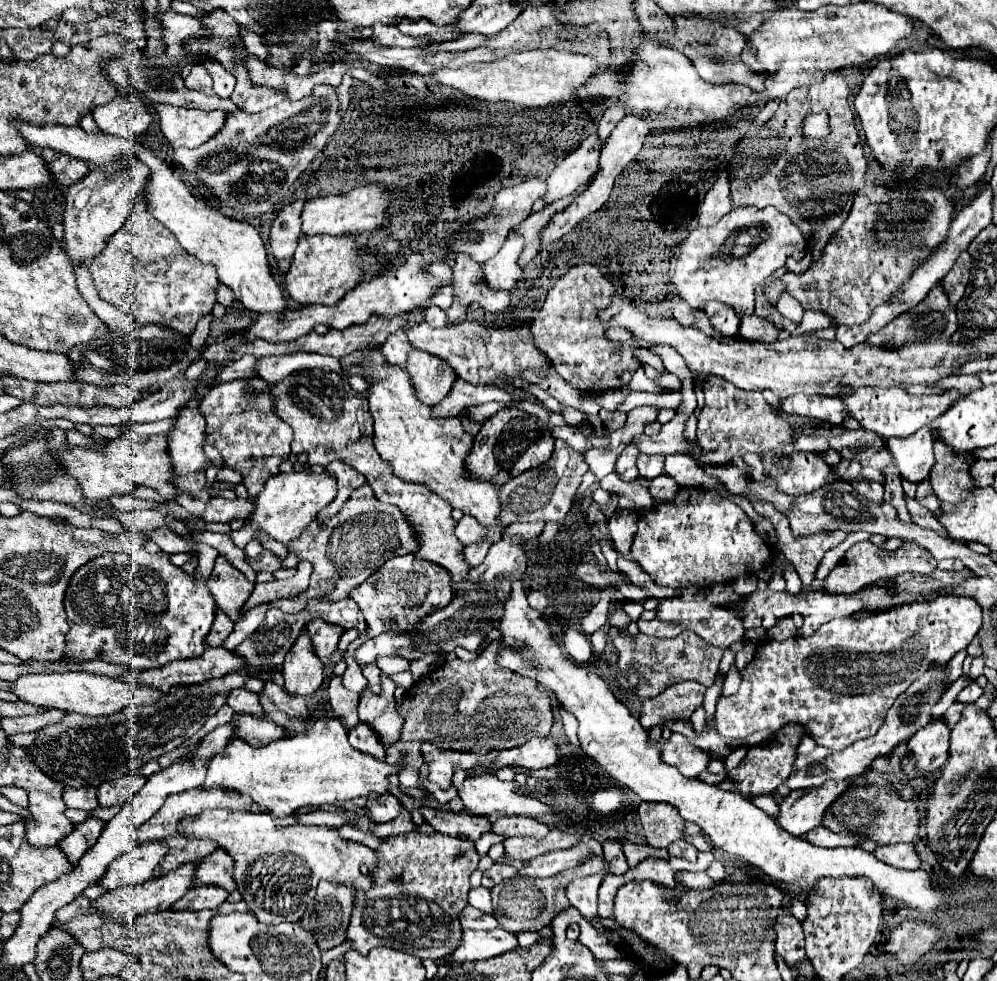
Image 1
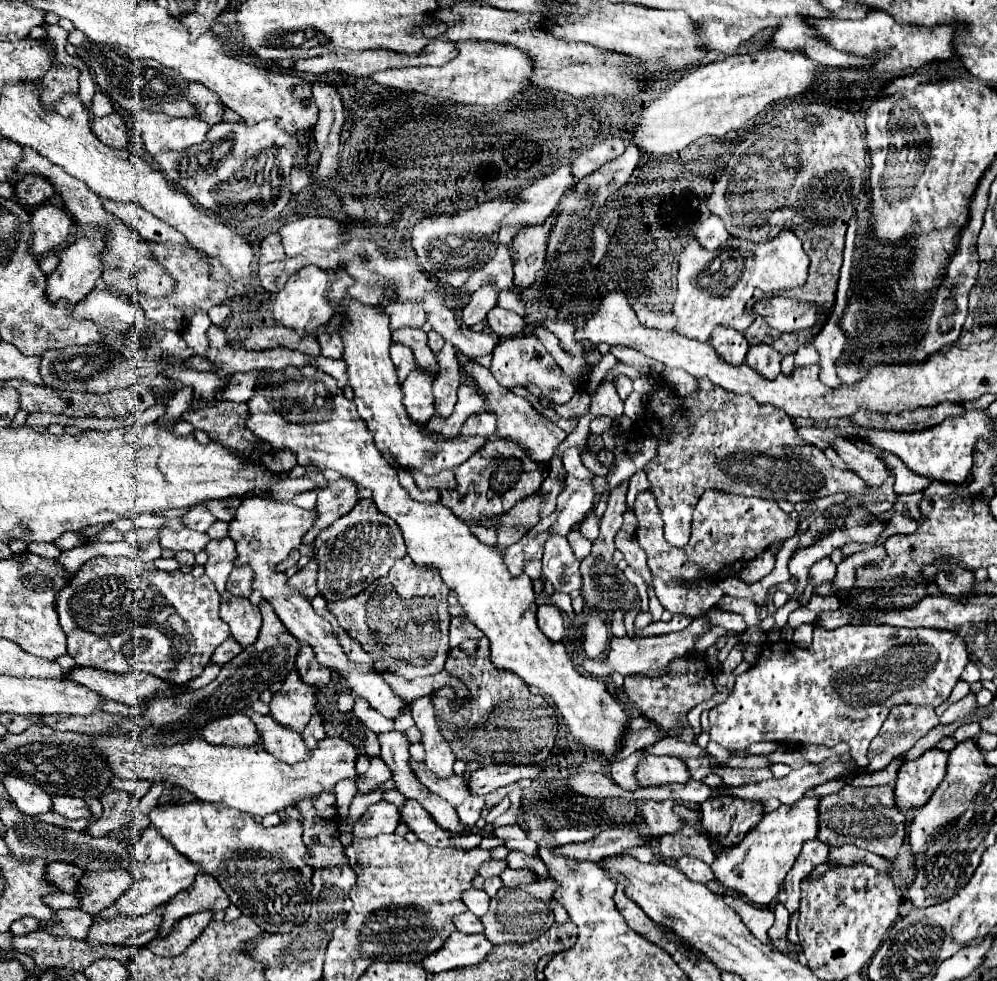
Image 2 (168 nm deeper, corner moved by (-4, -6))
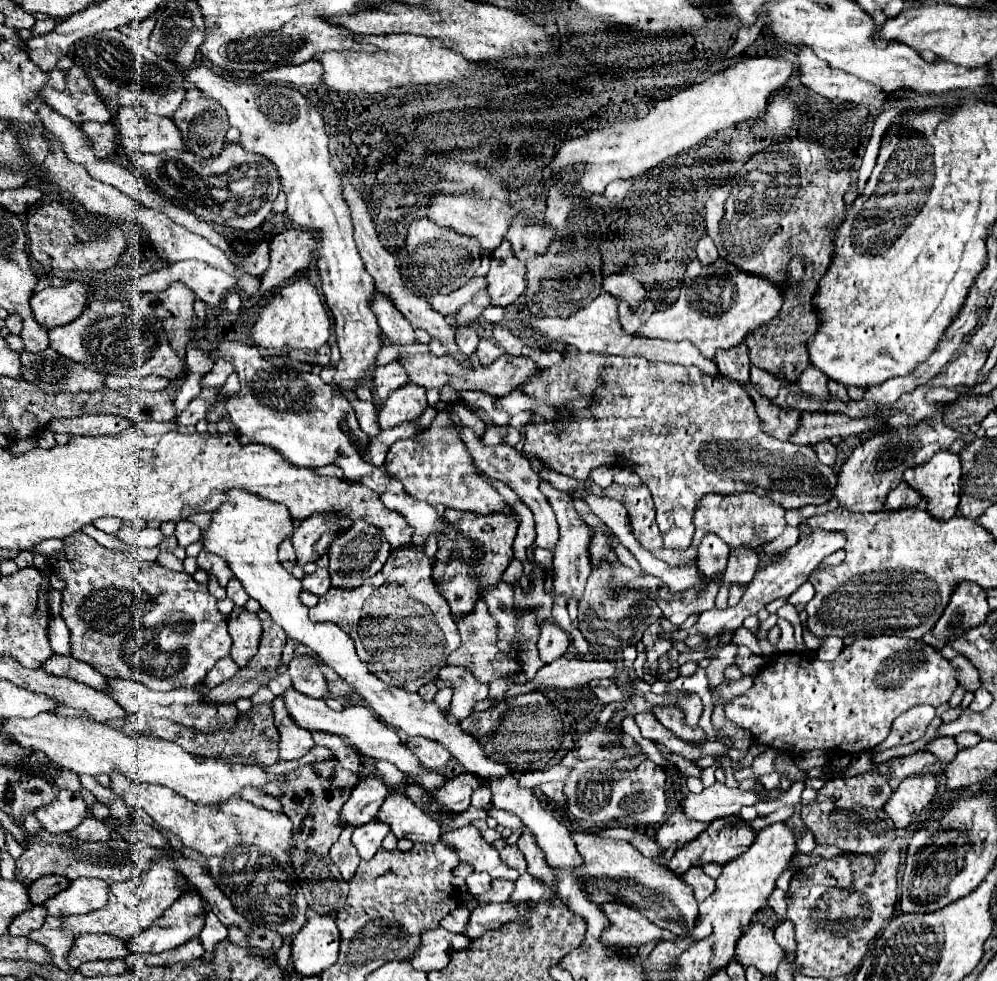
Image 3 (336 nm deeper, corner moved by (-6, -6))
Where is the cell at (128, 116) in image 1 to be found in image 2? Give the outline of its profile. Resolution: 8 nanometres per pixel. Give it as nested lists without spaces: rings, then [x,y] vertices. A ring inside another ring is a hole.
[[[117,112],[103,116],[103,118],[95,118],[93,120],[93,132],[107,146],[113,146],[113,148],[127,148],[129,146],[127,126]]]

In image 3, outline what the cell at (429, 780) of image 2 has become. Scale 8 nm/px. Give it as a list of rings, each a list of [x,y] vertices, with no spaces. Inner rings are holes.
[[[287,688],[283,692],[283,700],[285,700],[285,708],[287,708],[289,716],[295,720],[297,726],[301,726],[305,730],[311,730],[311,732],[313,730],[321,730],[321,732],[337,734],[337,736],[349,740],[363,756],[369,756],[369,758],[375,758],[375,760],[387,760],[387,762],[395,764],[401,772],[409,774],[409,776],[415,776],[425,790],[435,790],[435,788],[439,788],[445,782],[443,776],[421,768],[417,756],[413,756],[413,752],[409,752],[409,748],[399,740],[395,730],[385,726],[381,720],[377,720],[371,714],[369,708],[365,708],[365,706],[349,706],[349,708],[343,708],[341,712],[335,712],[335,710],[331,710],[325,704],[323,698],[321,700],[309,698],[309,696],[297,692],[295,688]]]

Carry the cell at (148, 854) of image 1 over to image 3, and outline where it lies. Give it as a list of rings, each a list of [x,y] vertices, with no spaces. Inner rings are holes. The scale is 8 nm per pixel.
[[[81,878],[69,882],[69,888],[49,898],[43,906],[47,908],[47,916],[57,916],[57,918],[89,914],[107,904],[107,894],[109,894],[109,886],[105,880]]]

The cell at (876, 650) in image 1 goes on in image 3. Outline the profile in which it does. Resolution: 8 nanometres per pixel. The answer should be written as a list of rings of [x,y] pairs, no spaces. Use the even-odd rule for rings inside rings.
[[[895,634],[879,638],[853,640],[853,646],[843,648],[835,662],[821,662],[809,656],[781,654],[769,660],[769,664],[755,676],[755,684],[737,698],[731,698],[725,706],[727,718],[749,730],[759,744],[771,746],[779,752],[799,756],[809,750],[833,750],[843,754],[857,754],[873,750],[881,744],[897,716],[913,706],[929,704],[941,706],[949,702],[957,688],[957,670],[945,660],[933,646],[921,640],[907,640]]]

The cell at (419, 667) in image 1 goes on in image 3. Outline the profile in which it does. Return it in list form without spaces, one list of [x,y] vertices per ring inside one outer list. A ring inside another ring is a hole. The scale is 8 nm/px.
[[[407,738],[405,744],[421,760],[421,766],[429,768],[429,770],[443,768],[451,758],[449,752],[445,748],[441,748],[441,744],[427,740],[427,738]]]

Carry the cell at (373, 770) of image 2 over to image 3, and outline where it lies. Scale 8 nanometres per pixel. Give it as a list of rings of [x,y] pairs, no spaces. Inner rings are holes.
[[[379,776],[361,778],[361,782],[353,788],[351,798],[345,802],[341,810],[341,826],[357,828],[373,820],[381,808],[381,802],[387,796],[387,788]]]

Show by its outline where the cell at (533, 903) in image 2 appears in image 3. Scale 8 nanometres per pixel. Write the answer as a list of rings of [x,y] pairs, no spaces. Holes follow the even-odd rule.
[[[505,902],[505,904],[483,904],[483,906],[477,906],[473,912],[471,912],[471,920],[469,924],[465,926],[465,936],[469,938],[479,938],[483,936],[483,932],[487,930],[493,930],[493,928],[499,928],[511,920],[517,920],[521,916],[521,912],[525,914],[527,912],[527,906],[529,904],[511,904],[511,902]]]

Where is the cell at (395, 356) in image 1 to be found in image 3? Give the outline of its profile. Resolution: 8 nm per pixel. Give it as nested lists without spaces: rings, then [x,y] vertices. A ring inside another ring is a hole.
[[[397,360],[377,368],[373,372],[373,404],[377,406],[377,402],[383,402],[393,390],[407,384],[407,380],[409,378]]]

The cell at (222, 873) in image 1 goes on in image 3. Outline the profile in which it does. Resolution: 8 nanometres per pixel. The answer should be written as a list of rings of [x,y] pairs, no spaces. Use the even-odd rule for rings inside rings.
[[[185,892],[185,894],[181,894],[181,900],[177,900],[177,904],[171,904],[145,932],[139,932],[137,936],[133,936],[133,940],[127,942],[127,948],[133,954],[167,952],[167,950],[173,950],[173,948],[197,938],[203,924],[205,924],[203,898],[199,894],[195,894],[195,892]]]

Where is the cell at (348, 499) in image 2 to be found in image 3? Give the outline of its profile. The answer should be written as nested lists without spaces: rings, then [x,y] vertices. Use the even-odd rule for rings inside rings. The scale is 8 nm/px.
[[[311,516],[299,524],[293,532],[291,542],[295,548],[295,562],[299,566],[317,562],[335,540],[337,518],[335,516]]]

